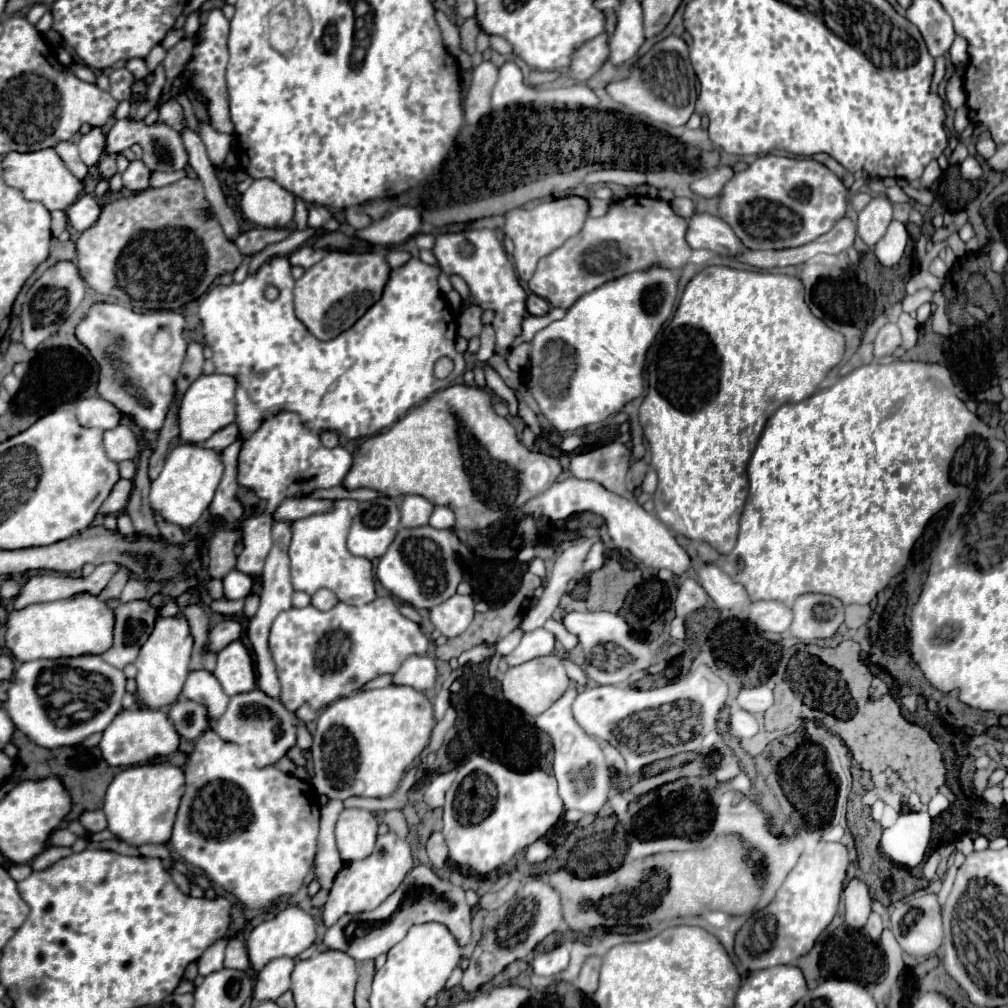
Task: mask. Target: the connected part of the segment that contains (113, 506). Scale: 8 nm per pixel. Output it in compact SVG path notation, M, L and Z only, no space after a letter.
M120 479L114 485L112 493L108 495L108 499L102 503L100 513L102 515L116 515L116 513L120 513L126 507L126 503L128 503L130 493L132 493L132 481L130 479Z

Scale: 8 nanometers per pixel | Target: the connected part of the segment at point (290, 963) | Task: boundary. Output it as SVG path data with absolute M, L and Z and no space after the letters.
M280 957L270 961L256 979L254 999L256 1001L276 1001L290 989L290 975L294 969L294 959Z

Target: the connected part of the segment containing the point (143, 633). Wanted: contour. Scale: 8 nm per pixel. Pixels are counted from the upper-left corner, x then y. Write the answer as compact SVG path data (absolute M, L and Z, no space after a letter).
M184 575L177 579L172 585L172 591L168 593L170 601L166 605L162 605L162 607L152 607L150 601L146 601L146 599L144 601L130 601L126 605L120 605L120 601L116 601L116 599L108 601L108 605L116 611L116 629L114 629L114 645L112 645L110 651L106 651L102 655L102 659L108 661L114 667L124 667L128 663L134 663L136 657L138 657L138 651L142 647L142 641L146 641L150 637L152 629L154 629L156 617L176 617L176 615L180 615L182 609L176 603L176 597L186 589L196 585L199 585L199 580L194 575Z

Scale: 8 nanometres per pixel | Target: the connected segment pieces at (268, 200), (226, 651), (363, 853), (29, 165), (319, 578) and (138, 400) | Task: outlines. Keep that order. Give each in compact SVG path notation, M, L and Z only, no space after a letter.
M256 179L242 195L240 207L256 225L284 229L294 217L294 195L272 179Z
M234 641L218 653L218 665L214 669L214 675L228 695L248 693L256 687L254 663L242 641Z
M344 809L336 823L336 843L344 863L364 859L372 853L378 821L370 811Z
M40 149L34 153L16 153L16 151L6 153L2 159L2 169L4 169L2 179L6 181L6 185L20 189L28 201L38 201L48 211L66 209L84 191L84 183L78 181L68 171L68 167L64 165L64 161L58 157L54 149Z
M336 501L334 511L322 515L310 515L298 519L292 525L290 561L292 561L292 585L296 591L306 591L314 595L318 589L326 587L336 593L336 597L348 605L366 605L376 599L372 563L364 557L354 557L346 549L346 537L352 525L352 517L358 511L356 501Z
M96 303L88 317L76 327L76 337L92 351L102 367L98 393L116 405L124 415L132 415L136 425L146 431L160 431L166 411L174 399L174 381L186 355L186 339L182 337L184 317L176 311L150 311L146 315L134 313L122 303Z

